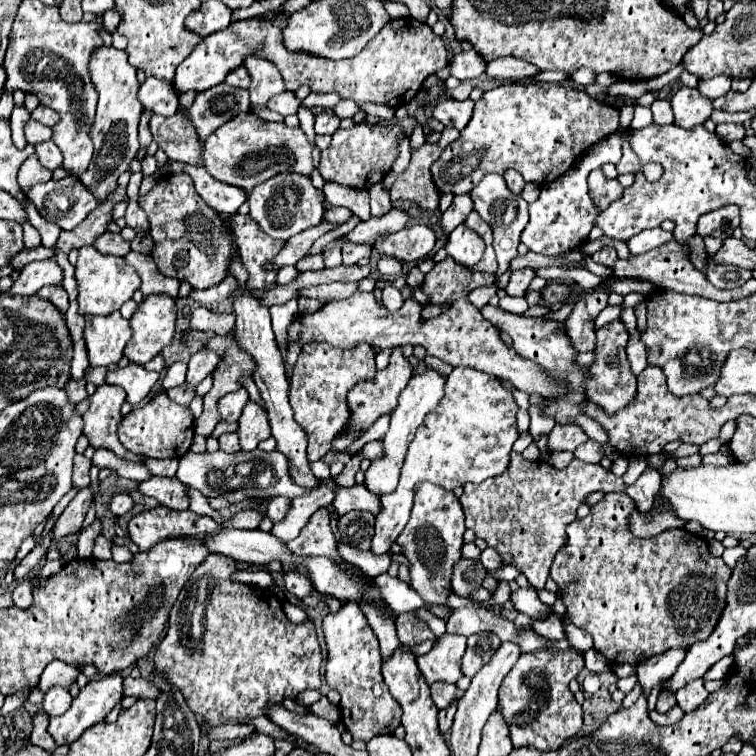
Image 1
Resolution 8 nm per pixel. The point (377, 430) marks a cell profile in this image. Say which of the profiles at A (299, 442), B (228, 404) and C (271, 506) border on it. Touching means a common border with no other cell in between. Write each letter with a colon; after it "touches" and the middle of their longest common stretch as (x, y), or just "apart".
A: apart
B: apart
C: apart

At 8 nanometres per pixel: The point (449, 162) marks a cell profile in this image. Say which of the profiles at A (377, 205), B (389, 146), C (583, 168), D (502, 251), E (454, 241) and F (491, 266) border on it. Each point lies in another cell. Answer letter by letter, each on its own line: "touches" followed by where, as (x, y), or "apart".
A: apart
B: apart
C: touches (578, 157)
D: touches (482, 177)
E: apart
F: apart

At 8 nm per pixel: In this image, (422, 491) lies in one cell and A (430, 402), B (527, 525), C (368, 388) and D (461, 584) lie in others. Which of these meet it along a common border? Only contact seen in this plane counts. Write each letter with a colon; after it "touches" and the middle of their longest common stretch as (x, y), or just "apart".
A: apart
B: touches (463, 512)
C: apart
D: touches (452, 573)

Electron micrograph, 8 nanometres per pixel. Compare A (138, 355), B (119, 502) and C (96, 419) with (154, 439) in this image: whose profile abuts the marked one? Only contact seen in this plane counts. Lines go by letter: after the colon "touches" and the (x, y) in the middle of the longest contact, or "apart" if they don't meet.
A: apart
B: apart
C: touches (123, 444)

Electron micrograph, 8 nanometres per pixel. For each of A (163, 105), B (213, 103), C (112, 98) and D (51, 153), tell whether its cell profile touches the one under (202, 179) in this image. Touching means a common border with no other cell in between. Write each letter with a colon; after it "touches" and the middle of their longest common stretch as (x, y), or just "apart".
A: apart
B: apart
C: apart
D: apart

